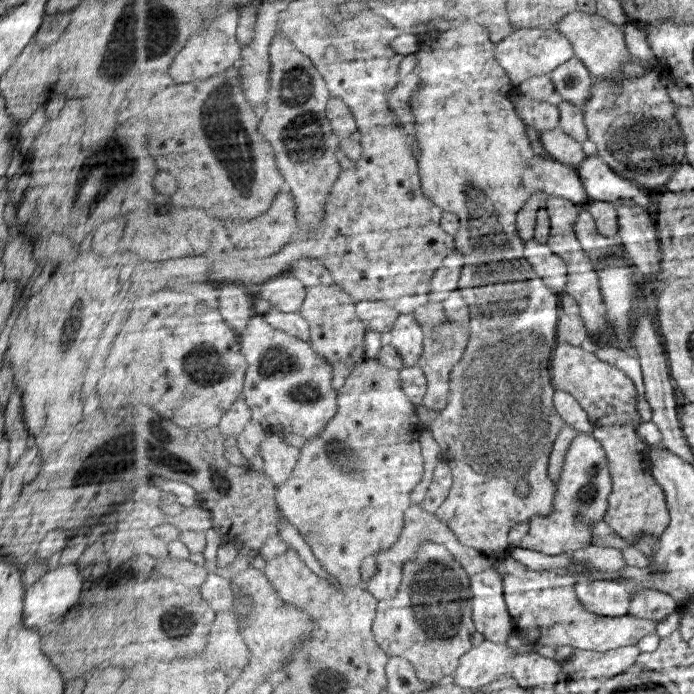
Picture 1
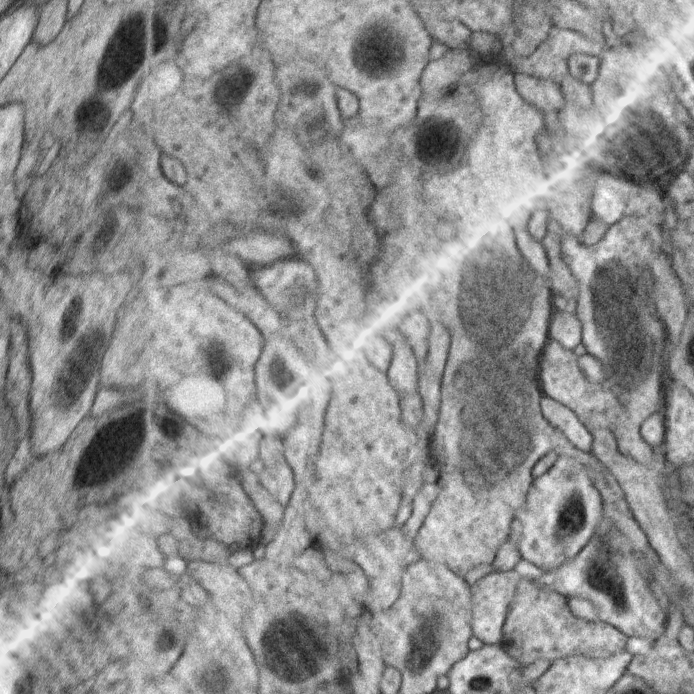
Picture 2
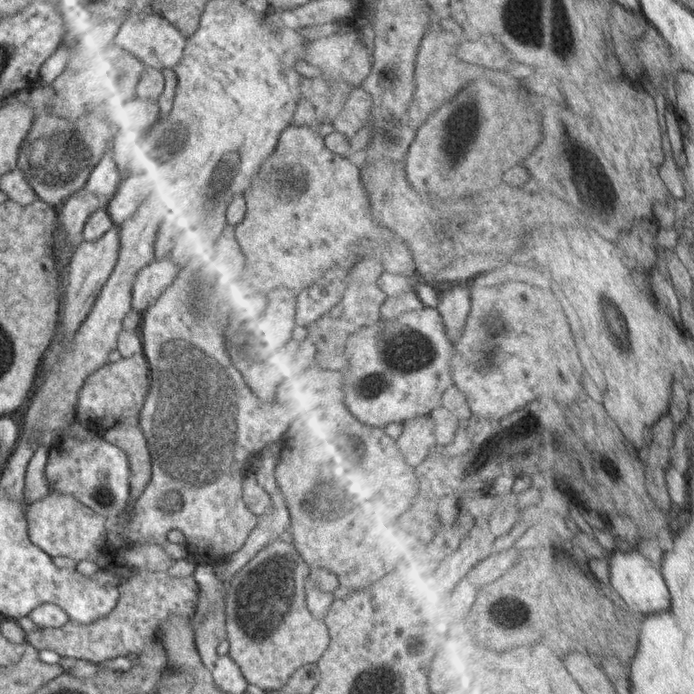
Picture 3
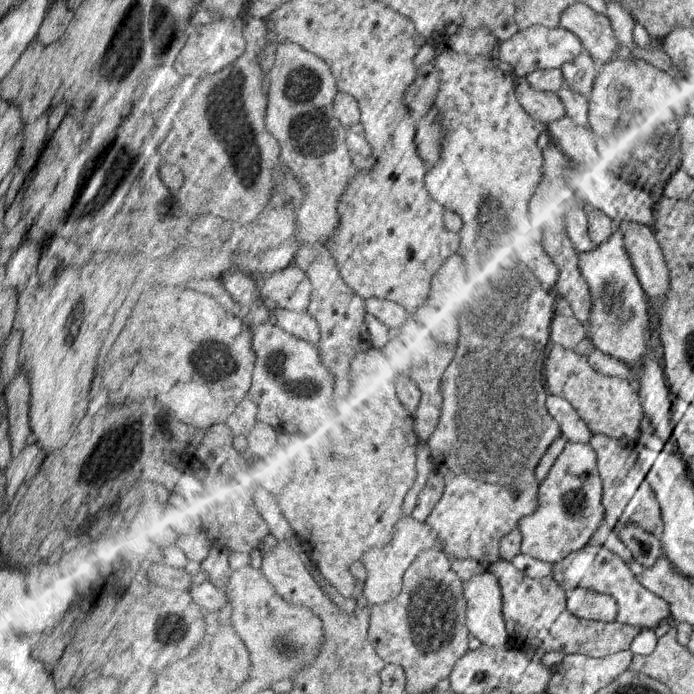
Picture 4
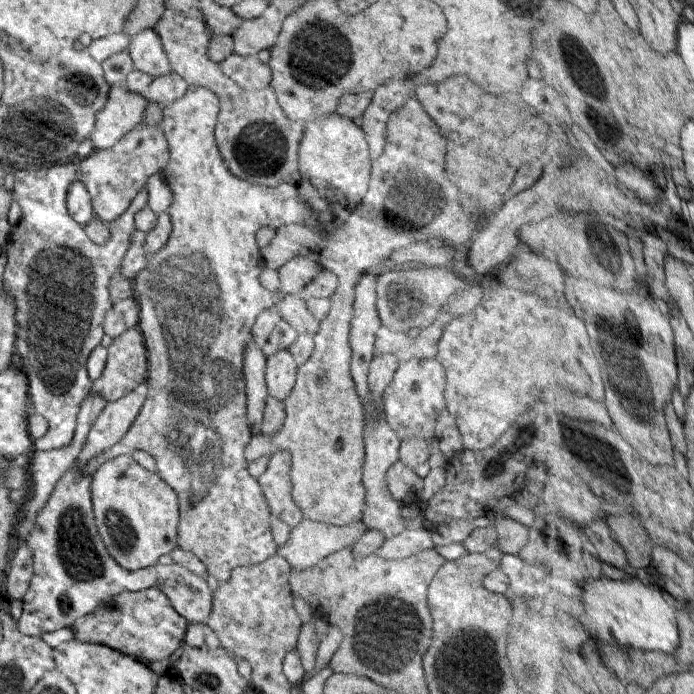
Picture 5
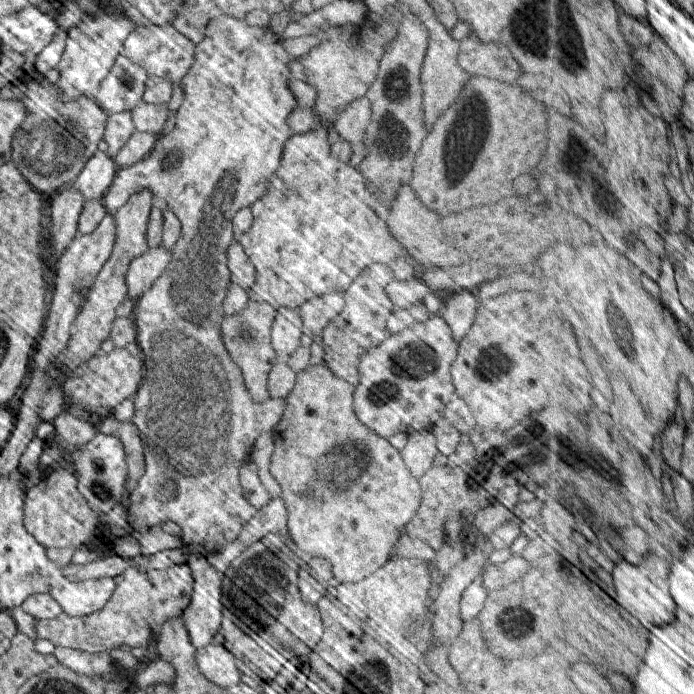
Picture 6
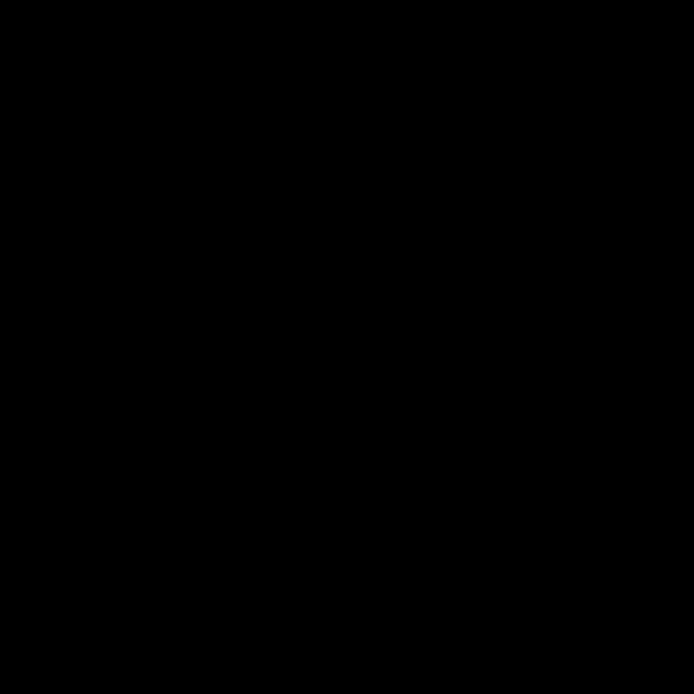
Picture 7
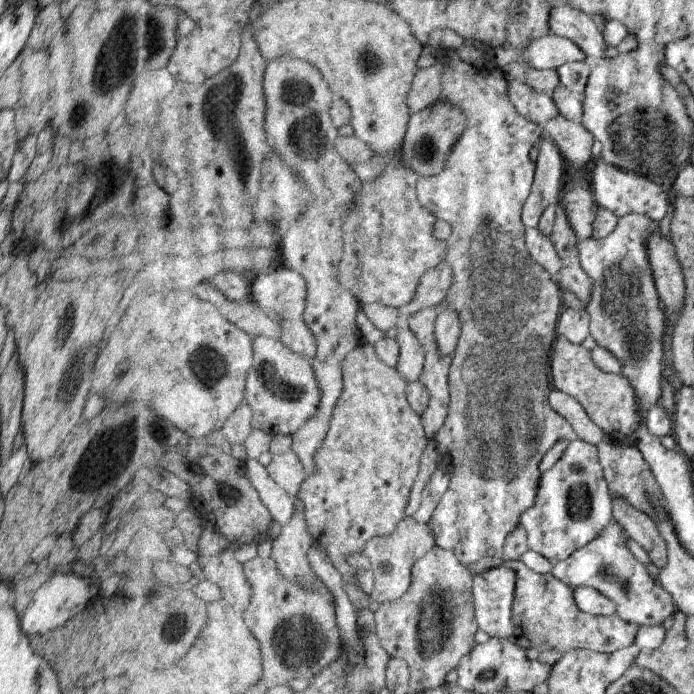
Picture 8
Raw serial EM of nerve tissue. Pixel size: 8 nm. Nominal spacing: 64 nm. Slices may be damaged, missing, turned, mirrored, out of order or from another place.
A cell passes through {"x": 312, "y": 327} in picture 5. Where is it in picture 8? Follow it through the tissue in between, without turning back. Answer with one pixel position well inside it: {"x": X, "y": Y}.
{"x": 433, "y": 286}

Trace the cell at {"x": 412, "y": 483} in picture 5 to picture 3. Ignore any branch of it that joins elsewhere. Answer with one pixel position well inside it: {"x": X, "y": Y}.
{"x": 418, "y": 439}

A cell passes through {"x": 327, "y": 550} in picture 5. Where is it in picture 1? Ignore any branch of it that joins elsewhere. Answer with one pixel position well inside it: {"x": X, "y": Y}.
{"x": 419, "y": 526}

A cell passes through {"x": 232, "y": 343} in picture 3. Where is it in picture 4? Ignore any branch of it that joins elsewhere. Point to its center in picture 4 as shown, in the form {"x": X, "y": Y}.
{"x": 429, "y": 361}

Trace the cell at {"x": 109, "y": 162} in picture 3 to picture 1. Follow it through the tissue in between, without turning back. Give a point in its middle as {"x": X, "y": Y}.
{"x": 600, "y": 184}

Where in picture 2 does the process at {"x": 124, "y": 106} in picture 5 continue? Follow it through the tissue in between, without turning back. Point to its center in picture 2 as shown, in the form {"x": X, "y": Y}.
{"x": 583, "y": 129}

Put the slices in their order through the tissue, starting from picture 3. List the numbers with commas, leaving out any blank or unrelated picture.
3, 6, 1, 4, 8, 2, 5

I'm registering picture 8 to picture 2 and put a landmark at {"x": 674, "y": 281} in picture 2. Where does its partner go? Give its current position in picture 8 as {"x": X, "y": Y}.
{"x": 682, "y": 274}

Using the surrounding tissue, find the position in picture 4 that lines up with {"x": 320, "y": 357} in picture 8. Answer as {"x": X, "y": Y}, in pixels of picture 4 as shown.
{"x": 326, "y": 352}

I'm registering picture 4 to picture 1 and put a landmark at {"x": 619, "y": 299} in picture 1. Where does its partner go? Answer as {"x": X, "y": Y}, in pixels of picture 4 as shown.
{"x": 613, "y": 304}

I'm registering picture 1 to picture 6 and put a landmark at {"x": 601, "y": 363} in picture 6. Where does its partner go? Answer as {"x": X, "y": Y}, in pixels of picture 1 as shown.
{"x": 92, "y": 363}

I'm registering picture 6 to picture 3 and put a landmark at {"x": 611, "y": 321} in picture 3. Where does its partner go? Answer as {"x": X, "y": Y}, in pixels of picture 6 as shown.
{"x": 616, "y": 330}

